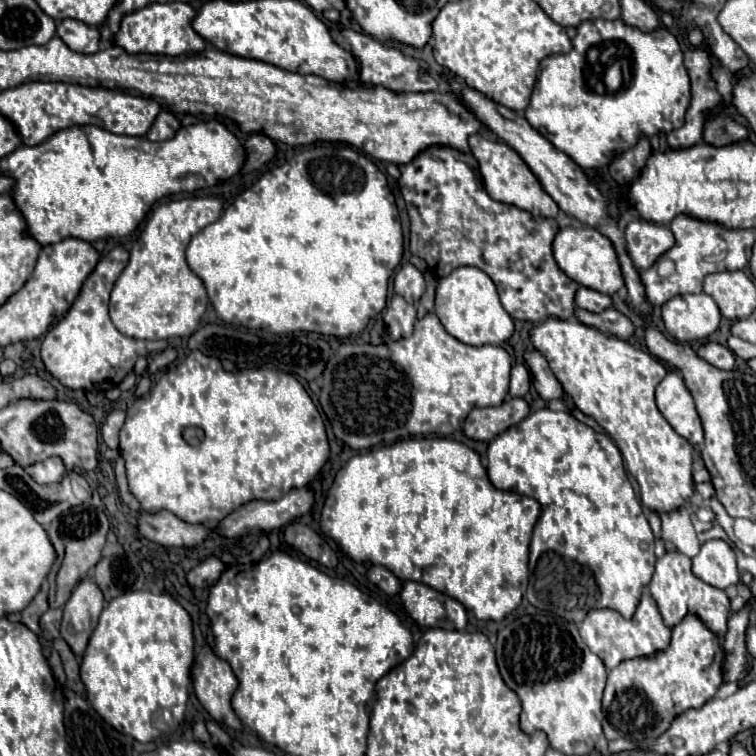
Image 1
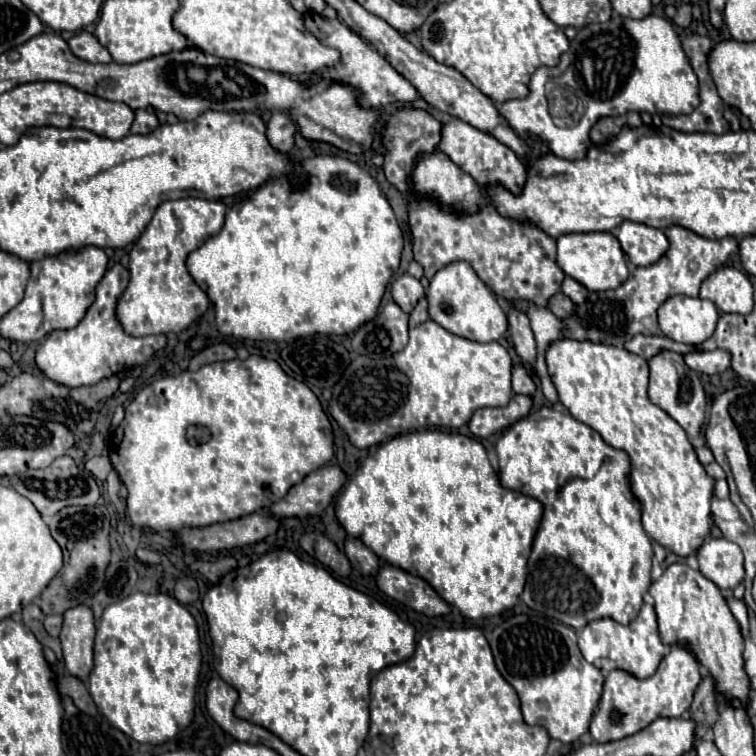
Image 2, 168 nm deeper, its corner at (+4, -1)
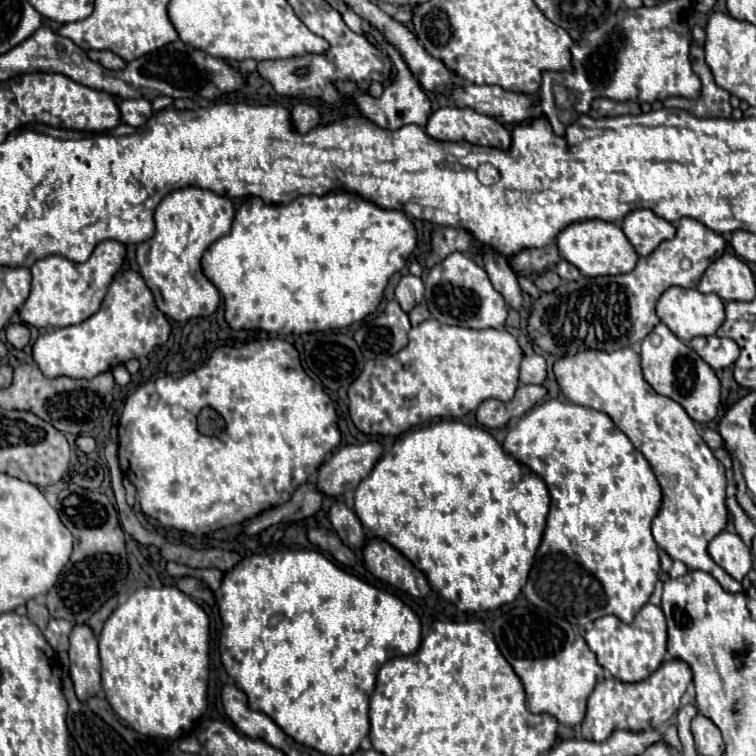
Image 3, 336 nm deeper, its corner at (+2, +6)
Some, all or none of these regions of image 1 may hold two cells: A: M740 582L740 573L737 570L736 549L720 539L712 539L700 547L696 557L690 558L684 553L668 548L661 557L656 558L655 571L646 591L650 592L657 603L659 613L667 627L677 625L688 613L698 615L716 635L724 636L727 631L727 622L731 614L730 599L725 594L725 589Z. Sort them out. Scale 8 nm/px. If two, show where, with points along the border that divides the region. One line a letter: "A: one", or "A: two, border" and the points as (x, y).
A: two, border (692, 558), (691, 571), (702, 580), (724, 590)

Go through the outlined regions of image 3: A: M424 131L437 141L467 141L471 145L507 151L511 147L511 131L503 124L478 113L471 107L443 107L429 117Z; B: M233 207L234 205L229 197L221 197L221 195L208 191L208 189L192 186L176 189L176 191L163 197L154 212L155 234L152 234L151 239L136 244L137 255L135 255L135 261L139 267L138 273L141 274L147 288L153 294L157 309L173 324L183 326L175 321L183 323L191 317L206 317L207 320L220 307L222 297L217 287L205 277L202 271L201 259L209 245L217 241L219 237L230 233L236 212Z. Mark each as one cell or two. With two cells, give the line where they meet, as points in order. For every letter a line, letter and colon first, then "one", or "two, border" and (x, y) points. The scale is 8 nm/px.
A: one
B: one

